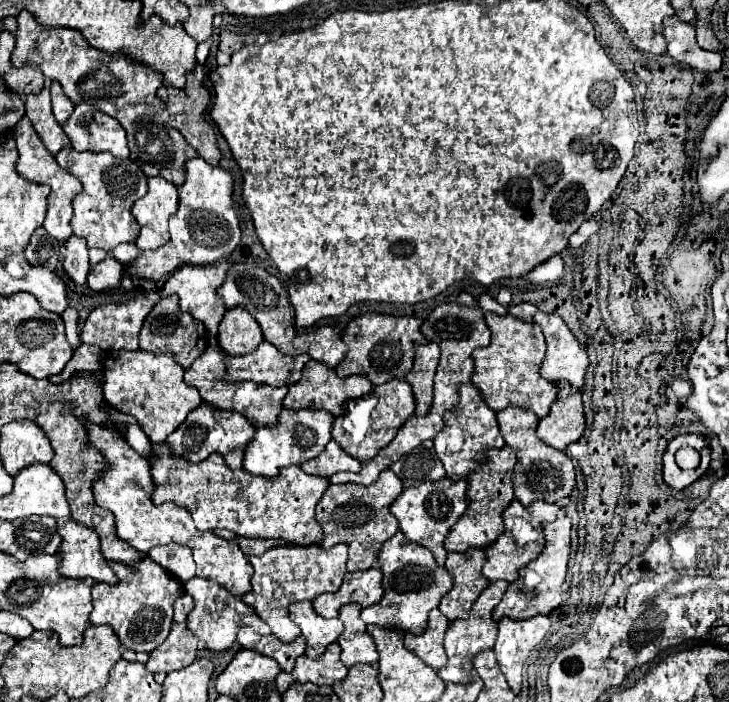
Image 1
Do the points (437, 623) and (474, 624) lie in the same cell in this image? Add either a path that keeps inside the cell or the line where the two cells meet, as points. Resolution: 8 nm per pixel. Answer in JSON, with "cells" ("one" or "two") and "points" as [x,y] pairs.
{"cells":"two","points":[[438,671],[440,671],[442,668],[445,668],[446,664],[448,663],[448,657],[443,645],[443,639],[446,630],[448,629],[449,622]]}

